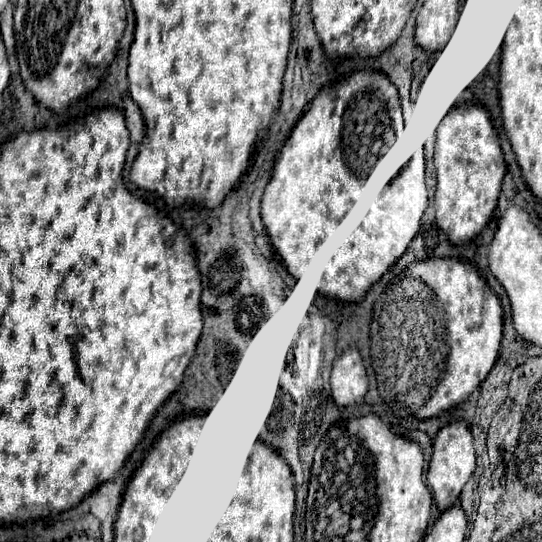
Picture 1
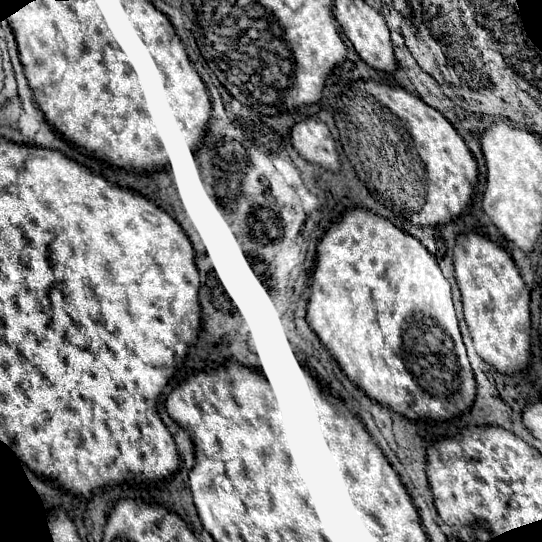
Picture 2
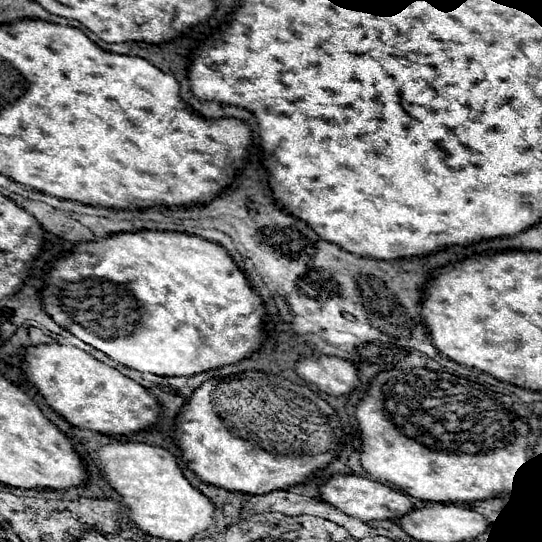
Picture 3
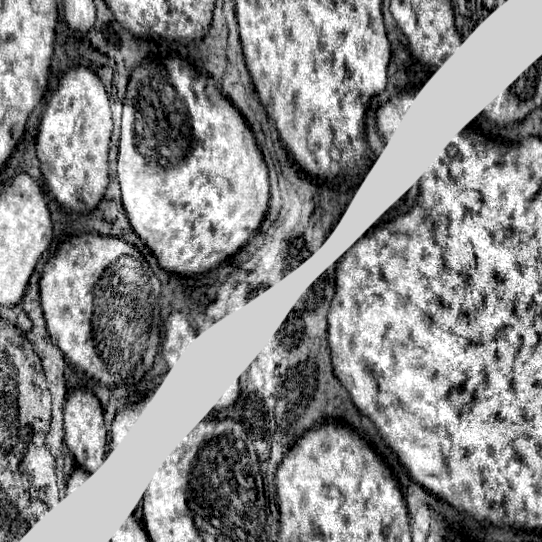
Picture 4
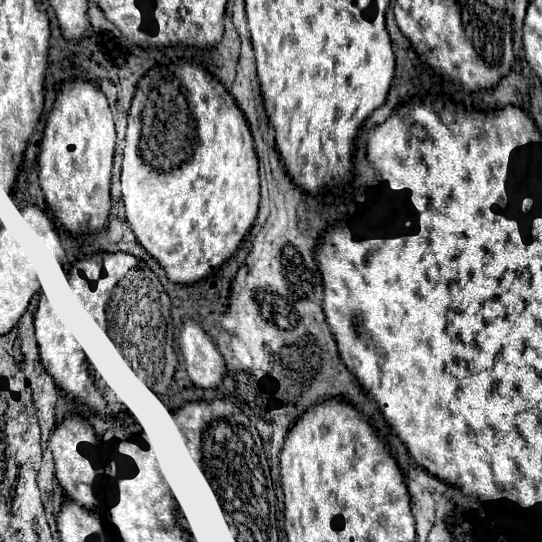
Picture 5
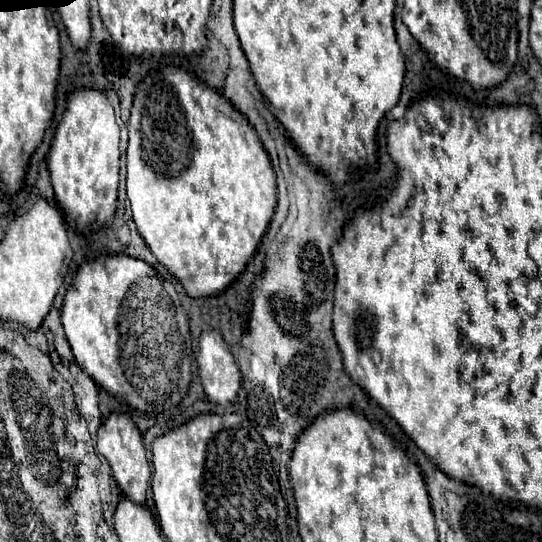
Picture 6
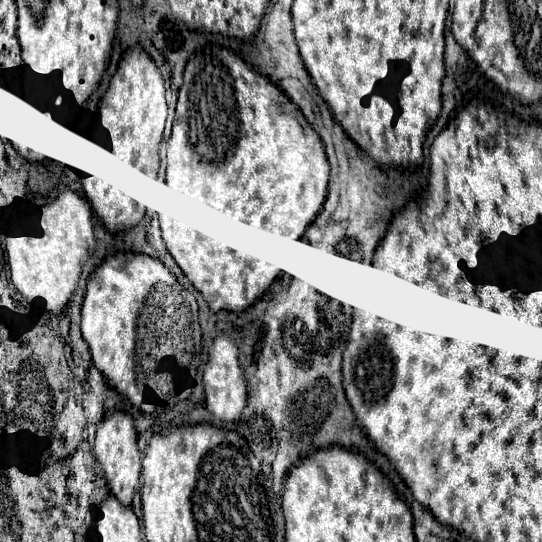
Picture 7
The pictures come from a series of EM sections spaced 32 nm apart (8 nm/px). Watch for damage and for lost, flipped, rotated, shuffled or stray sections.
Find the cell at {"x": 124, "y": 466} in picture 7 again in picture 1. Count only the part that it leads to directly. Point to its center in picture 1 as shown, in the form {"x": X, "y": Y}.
{"x": 453, "y": 461}

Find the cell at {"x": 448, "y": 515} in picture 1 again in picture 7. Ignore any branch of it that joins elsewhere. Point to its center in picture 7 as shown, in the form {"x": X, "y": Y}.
{"x": 119, "y": 533}

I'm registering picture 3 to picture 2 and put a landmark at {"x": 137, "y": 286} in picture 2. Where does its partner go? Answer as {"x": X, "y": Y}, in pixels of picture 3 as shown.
{"x": 359, "y": 188}

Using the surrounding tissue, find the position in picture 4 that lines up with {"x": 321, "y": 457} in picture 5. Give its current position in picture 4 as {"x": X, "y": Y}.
{"x": 326, "y": 474}

